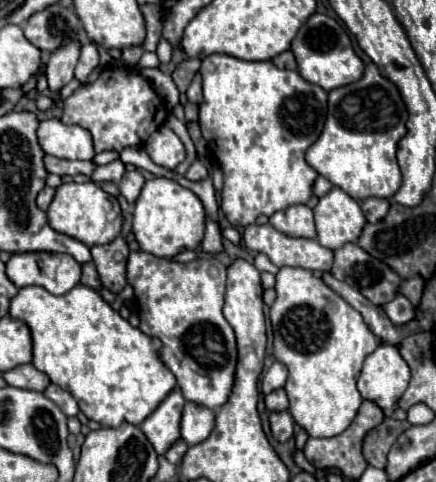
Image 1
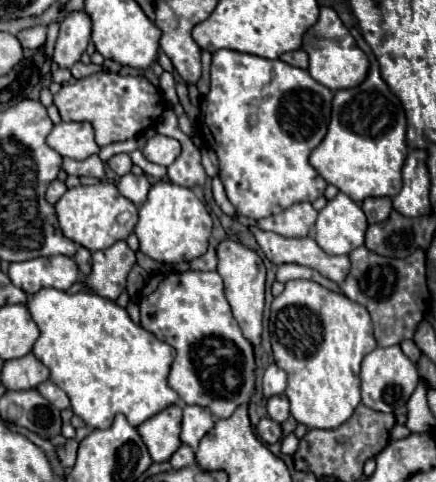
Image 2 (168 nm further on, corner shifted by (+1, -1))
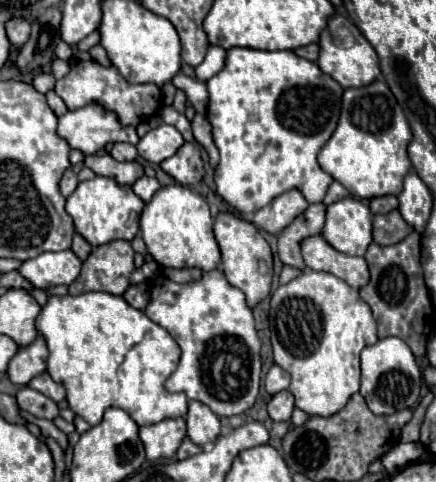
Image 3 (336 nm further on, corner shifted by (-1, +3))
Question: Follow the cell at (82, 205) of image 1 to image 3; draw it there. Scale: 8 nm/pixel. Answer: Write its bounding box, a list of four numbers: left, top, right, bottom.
[65,176,143,246]

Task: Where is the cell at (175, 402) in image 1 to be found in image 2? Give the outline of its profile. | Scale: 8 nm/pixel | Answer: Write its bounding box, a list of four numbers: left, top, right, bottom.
[137,406,181,462]

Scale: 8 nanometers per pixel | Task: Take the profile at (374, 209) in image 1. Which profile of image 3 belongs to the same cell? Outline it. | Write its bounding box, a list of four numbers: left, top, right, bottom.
[369,196,397,214]

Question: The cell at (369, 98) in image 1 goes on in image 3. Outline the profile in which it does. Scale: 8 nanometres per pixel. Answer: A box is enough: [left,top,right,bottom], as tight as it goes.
[319,80,411,198]

